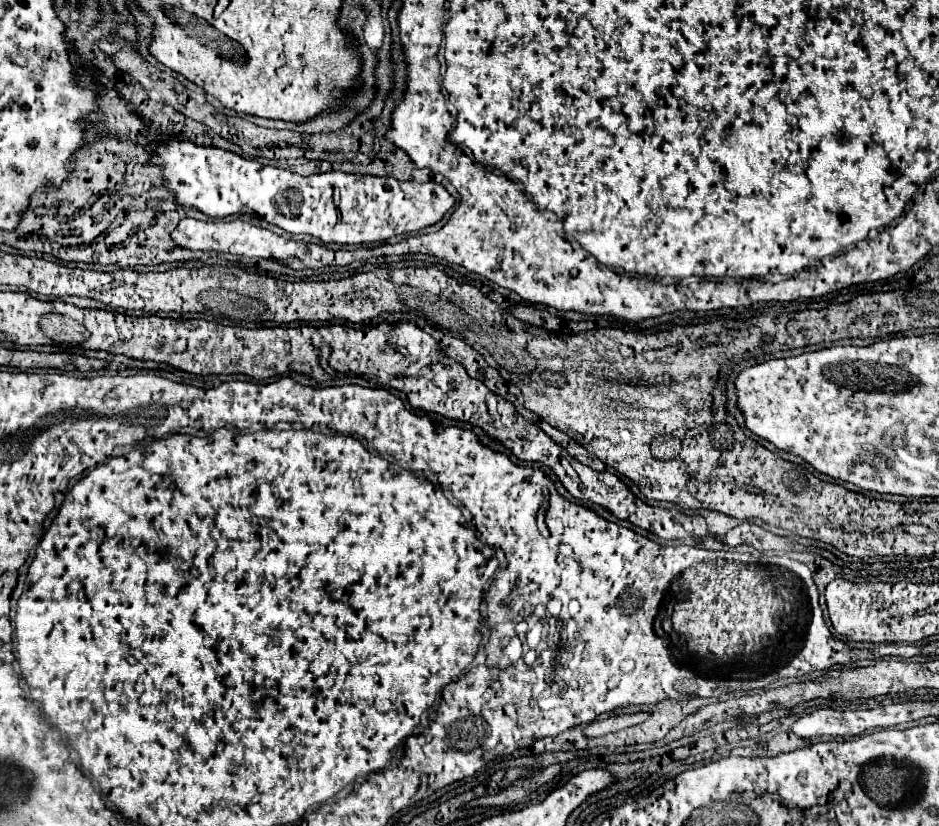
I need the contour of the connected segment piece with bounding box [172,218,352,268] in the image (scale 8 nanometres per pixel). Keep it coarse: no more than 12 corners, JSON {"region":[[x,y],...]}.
{"region":[[184,218],[172,240],[188,250],[344,266],[352,250],[286,240],[242,220]]}

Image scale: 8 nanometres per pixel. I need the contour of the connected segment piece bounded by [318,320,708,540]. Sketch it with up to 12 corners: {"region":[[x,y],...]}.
{"region":[[410,320],[318,329],[328,364],[548,464],[578,500],[662,540],[704,518],[648,506],[570,458]]}

